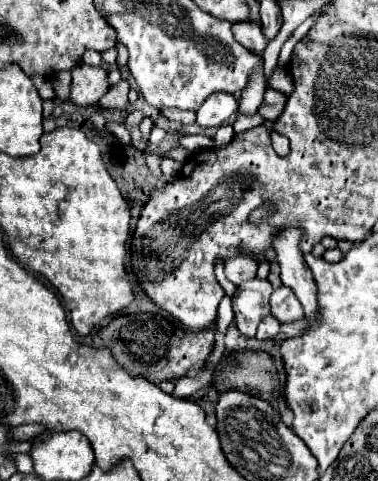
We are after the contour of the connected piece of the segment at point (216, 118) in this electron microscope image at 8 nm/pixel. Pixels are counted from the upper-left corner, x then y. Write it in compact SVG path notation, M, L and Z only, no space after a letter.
M218 92L216 96L210 96L198 110L198 124L202 128L214 128L222 126L230 120L230 116L238 110L238 102L234 96L228 96L224 92Z

